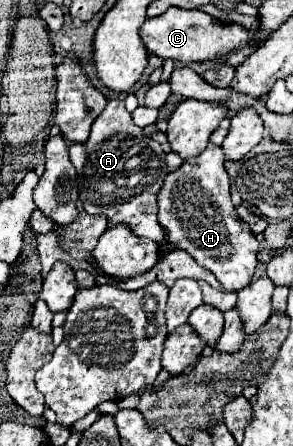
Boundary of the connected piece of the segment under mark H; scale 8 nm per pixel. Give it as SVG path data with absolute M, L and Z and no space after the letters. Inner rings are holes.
M210 143L196 159L182 161L176 171L168 173L158 193L158 221L168 231L168 241L212 271L224 289L240 291L250 283L260 243L230 201L230 177L224 169L222 147Z

